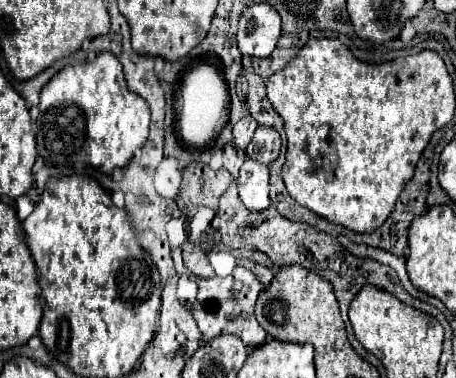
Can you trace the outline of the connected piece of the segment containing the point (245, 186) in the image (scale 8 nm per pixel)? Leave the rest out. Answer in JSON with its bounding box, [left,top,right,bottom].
[239,158,271,210]

